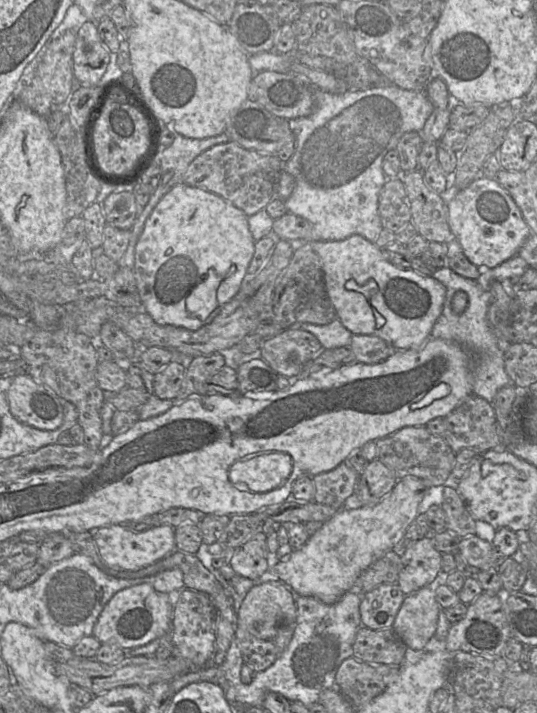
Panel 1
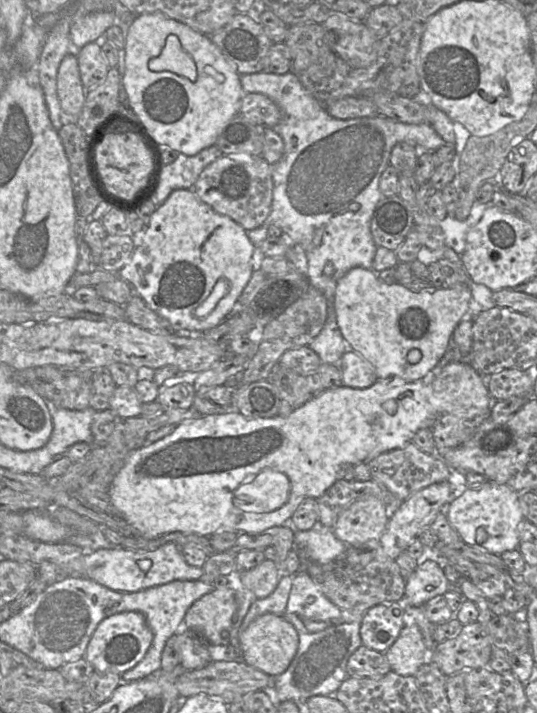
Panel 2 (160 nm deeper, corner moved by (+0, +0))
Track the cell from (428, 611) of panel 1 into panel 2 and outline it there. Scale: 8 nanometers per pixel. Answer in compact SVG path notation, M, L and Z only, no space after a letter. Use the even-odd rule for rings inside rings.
M416 624L404 625L399 637L385 652L391 670L402 676L415 676L428 659L427 648Z

